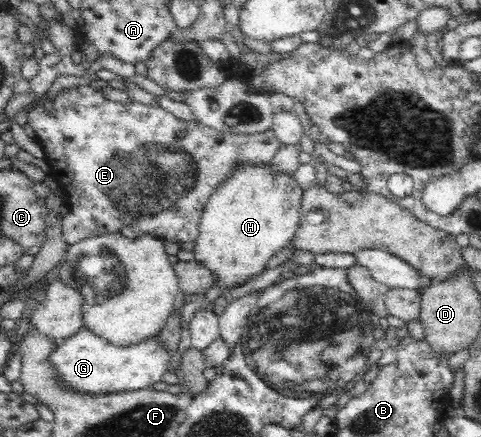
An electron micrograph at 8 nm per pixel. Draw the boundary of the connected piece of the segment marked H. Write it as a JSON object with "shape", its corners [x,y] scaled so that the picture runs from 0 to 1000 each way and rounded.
{"shape":[[[511,368],[453,419],[422,478],[416,533],[405,549],[405,597],[428,609],[449,632],[449,652],[474,659],[499,657],[543,629],[557,597],[597,561],[613,538],[628,492],[630,432],[609,407],[607,391],[576,391],[561,368]]]}

